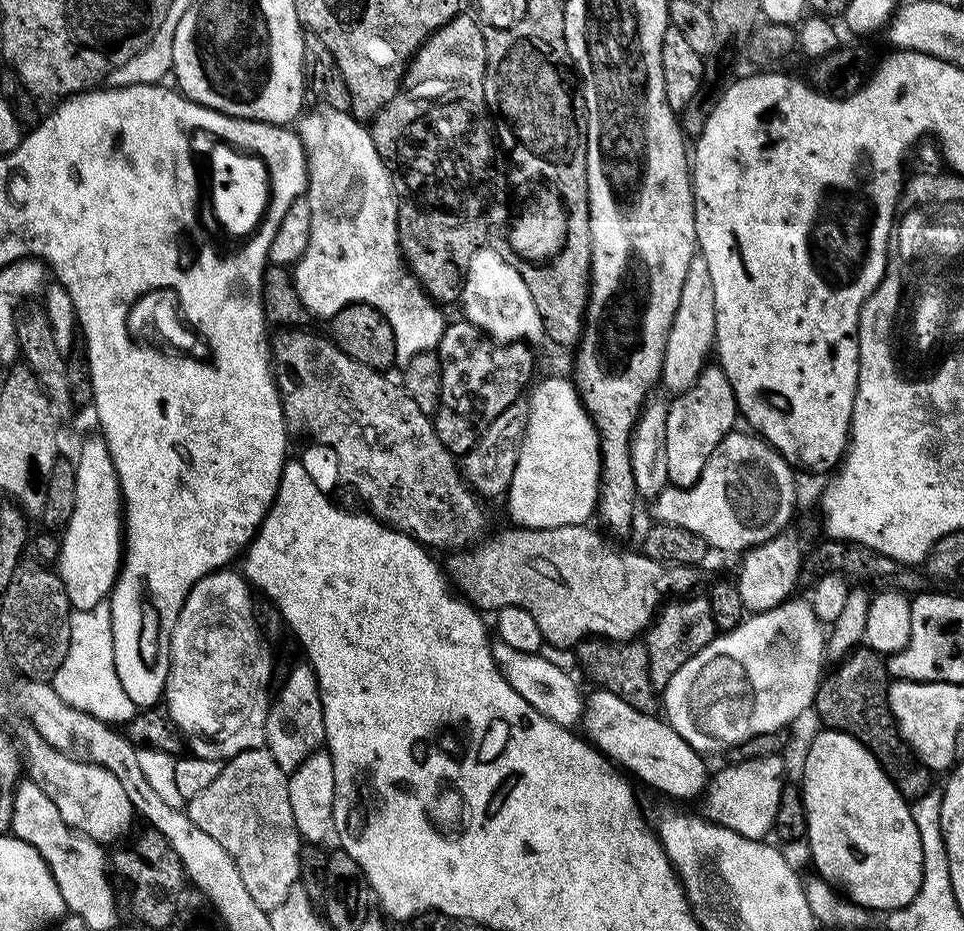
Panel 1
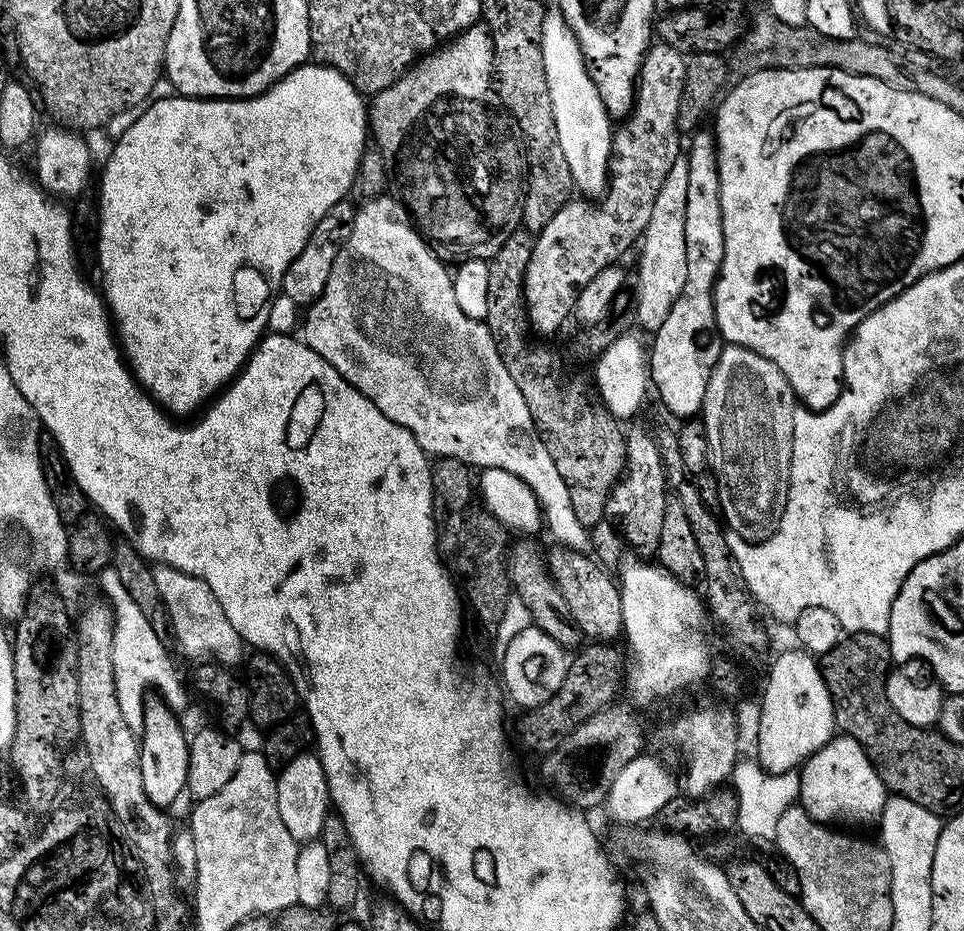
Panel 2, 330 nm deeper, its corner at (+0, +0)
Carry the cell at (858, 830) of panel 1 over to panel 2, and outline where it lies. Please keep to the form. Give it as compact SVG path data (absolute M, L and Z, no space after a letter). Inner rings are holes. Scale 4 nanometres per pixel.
M843 734L833 735L828 744L822 746L804 761L799 769L799 807L806 810L810 818L819 824L848 826L844 824L872 824L880 819L886 799L882 778L874 770L870 758L854 742L854 738Z

